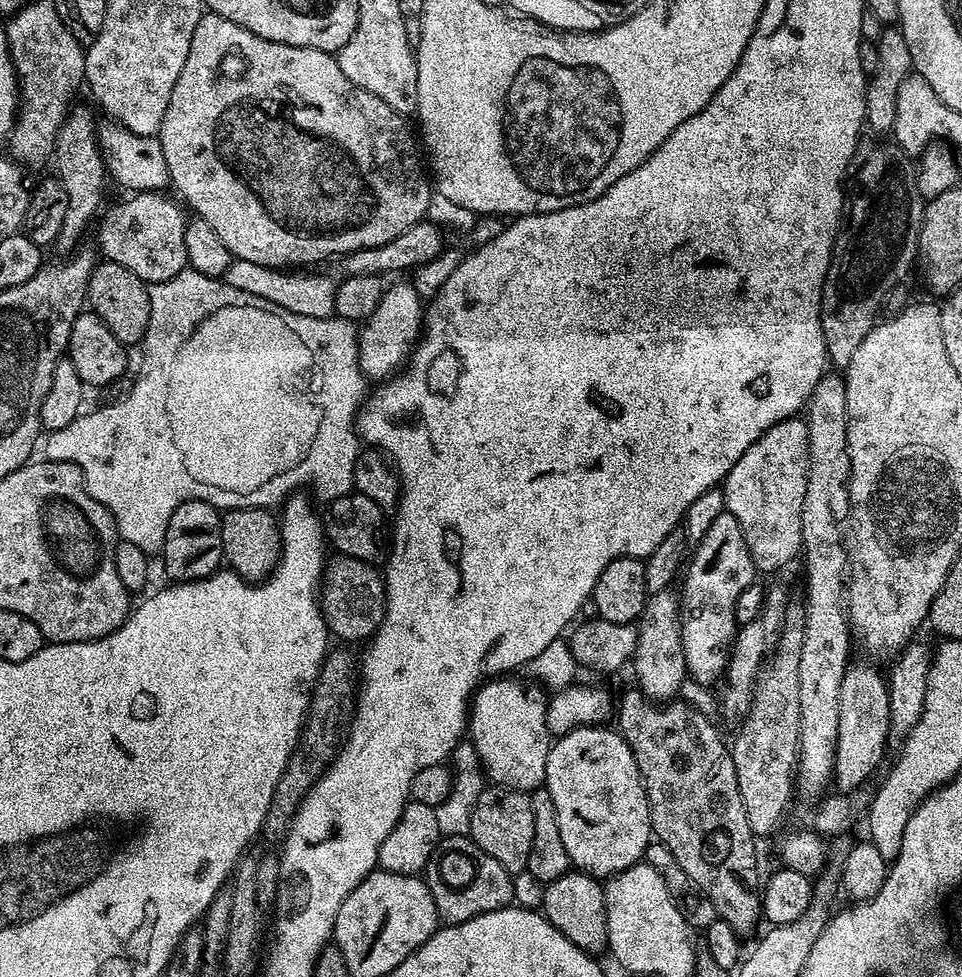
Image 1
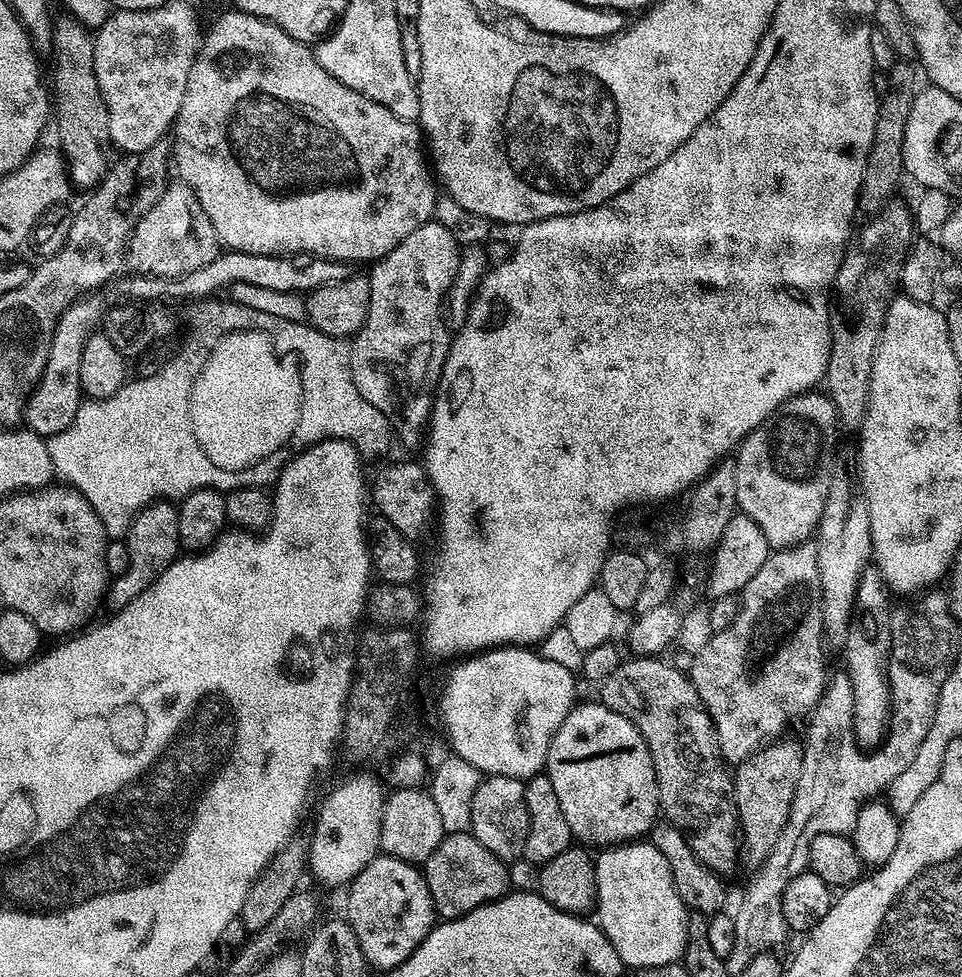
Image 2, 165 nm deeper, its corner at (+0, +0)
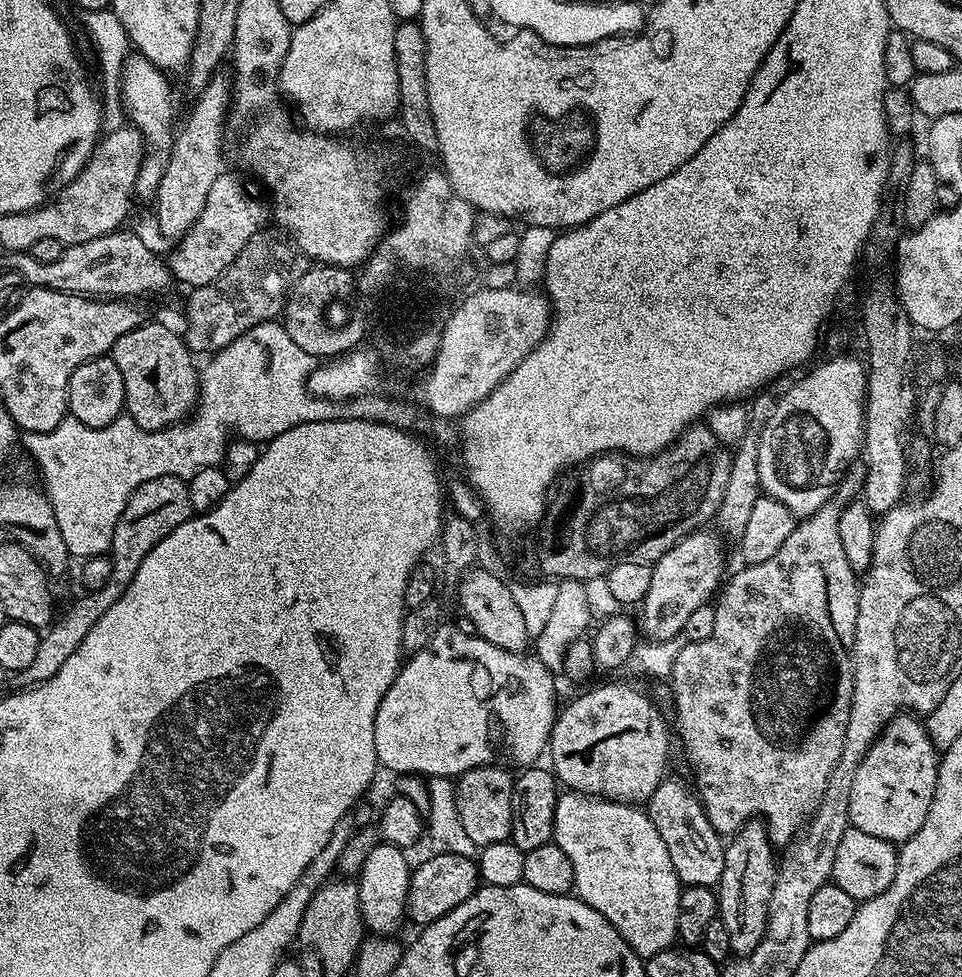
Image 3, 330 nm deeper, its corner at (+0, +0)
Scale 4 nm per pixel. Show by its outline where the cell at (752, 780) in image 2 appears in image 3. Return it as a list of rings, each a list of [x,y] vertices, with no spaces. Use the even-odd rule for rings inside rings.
[[[760,822],[743,824],[727,841],[724,850],[722,878],[718,885],[718,918],[730,934],[730,946],[737,957],[752,952],[766,934],[770,898],[778,871],[778,856],[772,851],[772,839]]]

